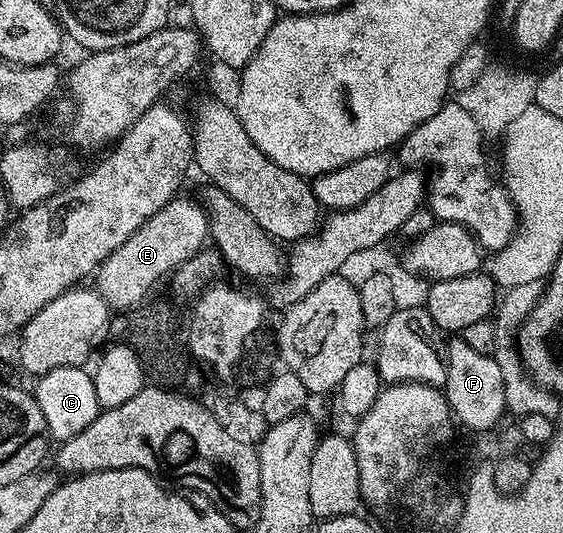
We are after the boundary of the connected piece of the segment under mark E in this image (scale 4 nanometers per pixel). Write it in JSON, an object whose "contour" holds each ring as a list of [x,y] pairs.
{"contour":[[[184,196],[173,197],[166,207],[162,207],[162,211],[150,215],[150,219],[146,219],[146,223],[142,223],[142,227],[138,227],[138,231],[134,231],[134,235],[130,235],[122,247],[118,247],[118,251],[100,264],[94,285],[113,310],[123,311],[139,306],[147,298],[144,296],[155,287],[156,281],[164,276],[167,278],[205,248],[210,237],[208,214],[199,200],[191,201]]]}

